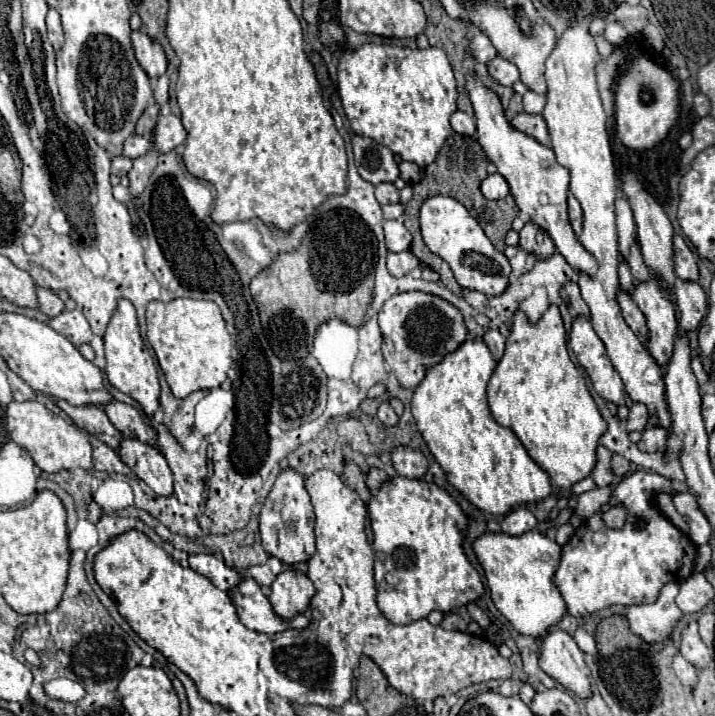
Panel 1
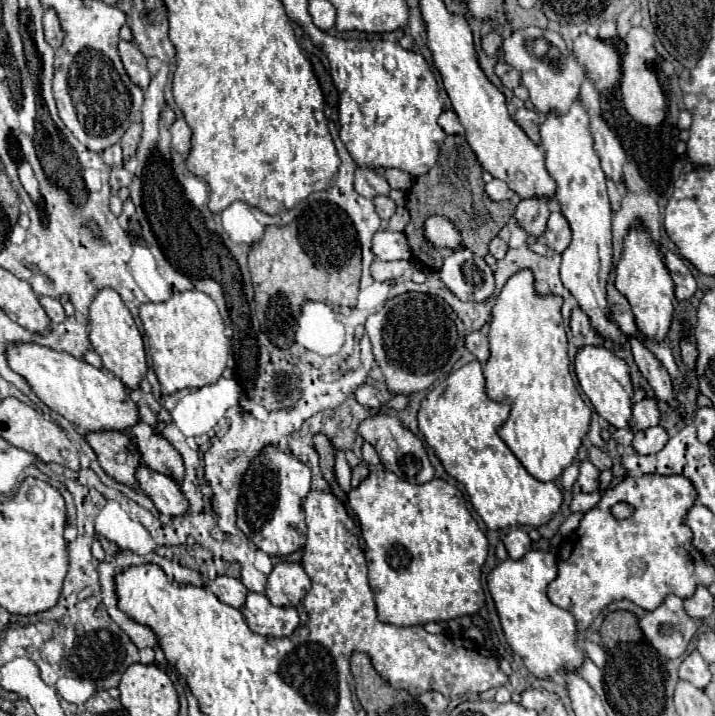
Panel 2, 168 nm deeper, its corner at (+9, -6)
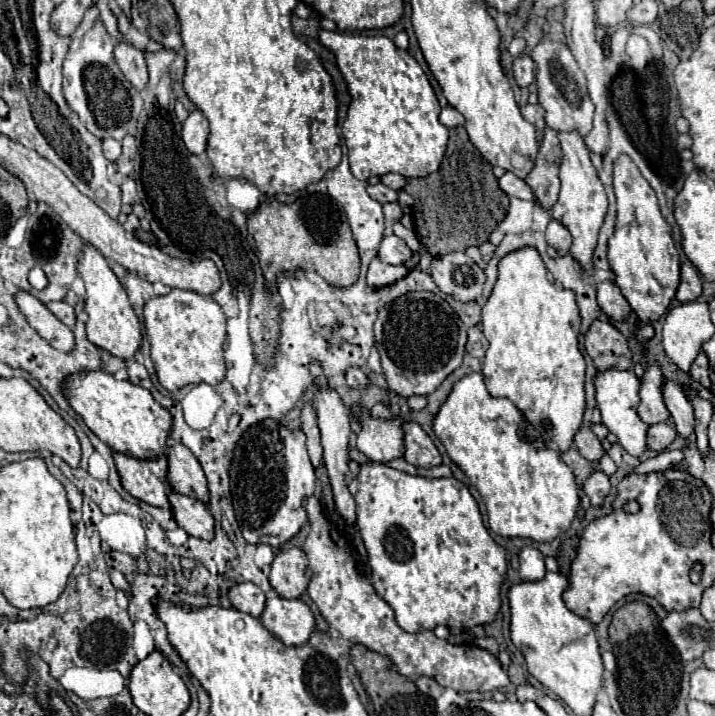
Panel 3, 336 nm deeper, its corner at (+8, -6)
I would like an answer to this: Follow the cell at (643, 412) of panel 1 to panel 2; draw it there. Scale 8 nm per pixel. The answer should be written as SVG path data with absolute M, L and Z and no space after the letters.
M643 399L633 405L633 413L629 419L629 429L633 433L647 429L647 427L653 427L657 423L659 423L659 409L657 409L655 399Z

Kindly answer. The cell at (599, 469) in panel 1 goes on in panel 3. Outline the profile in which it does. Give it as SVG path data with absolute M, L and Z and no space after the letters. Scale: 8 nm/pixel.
M592 471L592 475L586 479L584 483L584 493L590 497L590 503L592 507L602 507L604 503L604 497L608 495L610 491L610 479L606 473L602 471Z

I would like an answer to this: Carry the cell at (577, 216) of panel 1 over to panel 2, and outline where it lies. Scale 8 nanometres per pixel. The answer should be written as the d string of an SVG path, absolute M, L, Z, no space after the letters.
M557 207L551 209L551 215L549 215L547 229L545 229L543 237L547 239L547 243L557 253L563 253L565 247L569 247L569 243L571 243L571 227L569 227L565 215L561 215L561 211Z

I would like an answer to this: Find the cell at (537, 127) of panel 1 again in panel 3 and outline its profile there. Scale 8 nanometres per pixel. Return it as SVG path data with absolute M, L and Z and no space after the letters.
M526 105L526 107L522 107L520 111L522 111L524 119L536 127L538 137L542 137L544 127L546 127L546 123L544 123L544 109L542 109L540 105Z

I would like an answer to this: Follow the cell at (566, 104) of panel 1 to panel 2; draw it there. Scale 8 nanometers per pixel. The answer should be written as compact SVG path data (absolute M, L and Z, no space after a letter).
M581 95L575 99L573 107L559 115L549 111L545 121L541 123L541 145L545 147L545 167L549 175L557 183L557 203L561 205L561 213L567 217L573 241L563 251L561 263L561 281L563 287L577 299L579 307L591 319L591 327L597 331L599 337L605 339L607 345L623 347L627 337L619 329L617 321L611 317L607 309L607 279L613 261L613 247L611 247L611 217L613 211L609 207L605 175L599 165L599 155L593 147L593 137L589 129L589 111L583 105Z

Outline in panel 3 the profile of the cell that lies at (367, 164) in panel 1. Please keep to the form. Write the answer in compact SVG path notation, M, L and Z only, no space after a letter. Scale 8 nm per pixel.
M378 183L378 185L368 185L368 195L370 195L372 199L376 199L378 203L390 203L390 201L396 201L396 199L398 199L398 193L396 193L394 189L382 185L382 183Z

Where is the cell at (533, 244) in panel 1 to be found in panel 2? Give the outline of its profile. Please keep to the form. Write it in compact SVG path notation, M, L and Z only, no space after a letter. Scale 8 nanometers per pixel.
M523 199L517 205L515 219L529 237L541 237L545 233L549 217L549 203L543 199Z

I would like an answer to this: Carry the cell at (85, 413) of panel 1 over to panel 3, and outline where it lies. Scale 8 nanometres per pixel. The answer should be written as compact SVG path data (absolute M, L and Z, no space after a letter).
M114 453L114 459L116 469L122 477L122 485L128 493L154 507L166 507L166 509L172 507L168 499L172 487L166 481L168 473L166 457L134 459L130 455Z

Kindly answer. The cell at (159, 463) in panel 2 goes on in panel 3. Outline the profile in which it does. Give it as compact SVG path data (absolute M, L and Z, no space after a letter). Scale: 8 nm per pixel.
M180 443L168 447L168 467L170 467L170 485L176 493L194 497L202 503L210 501L208 481L202 465L192 455L192 451Z

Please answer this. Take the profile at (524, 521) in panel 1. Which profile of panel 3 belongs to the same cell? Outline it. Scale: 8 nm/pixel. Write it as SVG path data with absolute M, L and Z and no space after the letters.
M524 547L520 551L520 577L522 581L542 581L546 575L544 555L534 547Z

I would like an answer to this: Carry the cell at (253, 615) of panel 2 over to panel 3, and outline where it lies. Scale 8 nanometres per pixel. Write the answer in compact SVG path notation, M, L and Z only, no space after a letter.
M284 597L268 599L260 621L282 643L296 647L306 645L310 635L316 631L314 613L302 599L284 599Z

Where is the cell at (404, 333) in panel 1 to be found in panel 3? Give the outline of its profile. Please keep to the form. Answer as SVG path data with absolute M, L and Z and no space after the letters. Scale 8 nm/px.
M412 291L402 299L388 303L378 315L374 335L390 391L398 393L400 397L428 395L436 391L440 383L460 367L464 357L466 331L468 327L440 295Z

